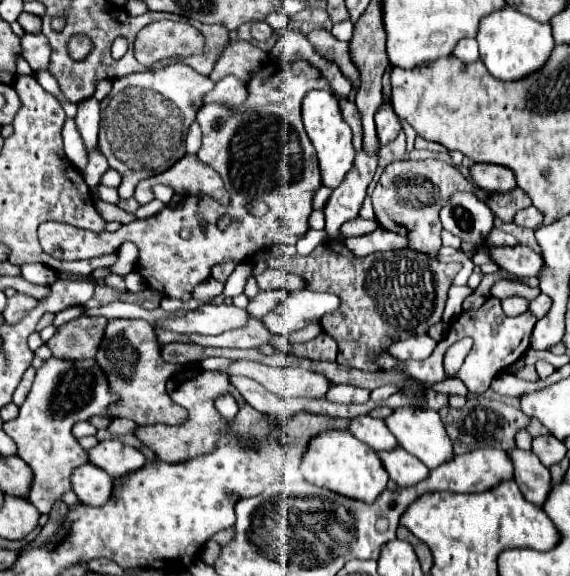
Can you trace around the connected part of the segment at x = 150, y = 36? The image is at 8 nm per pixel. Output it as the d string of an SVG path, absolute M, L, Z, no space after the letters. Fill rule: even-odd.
M153 22L145 26L135 38L135 58L150 67L157 60L183 58L203 52L201 32L183 22Z

